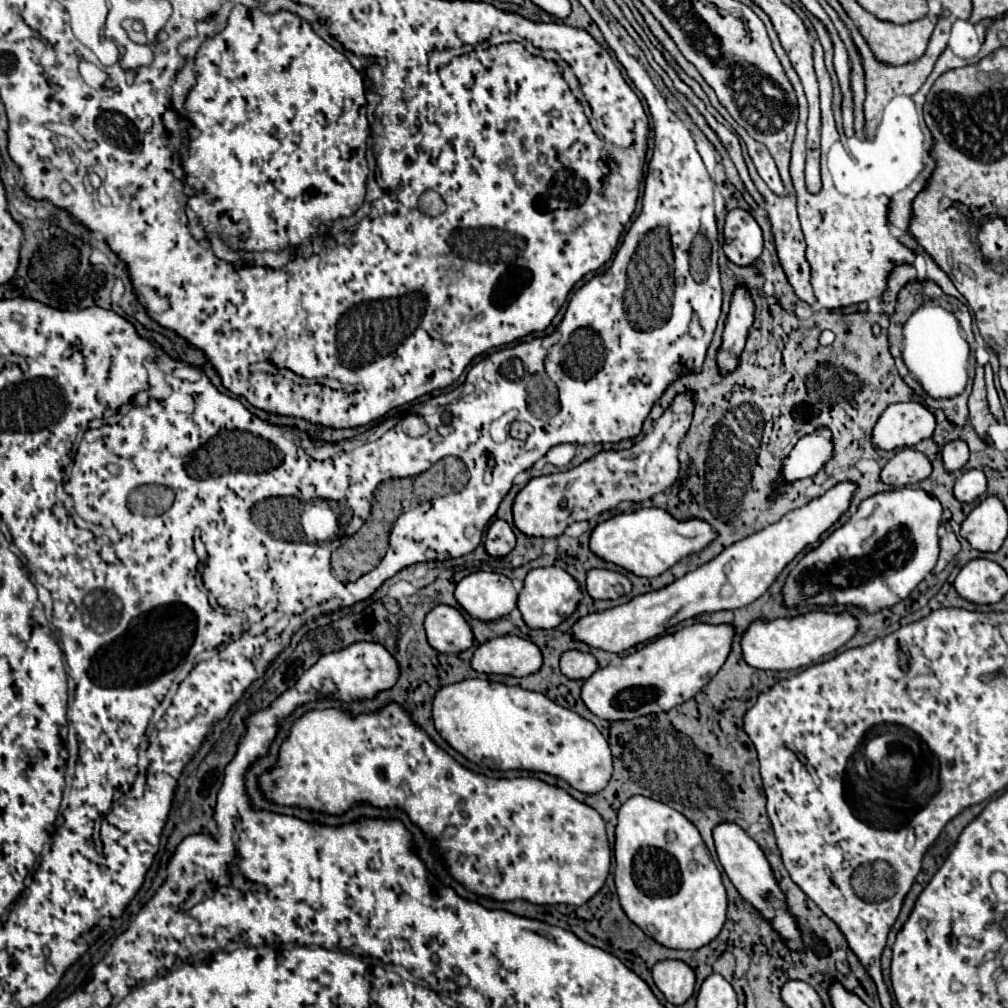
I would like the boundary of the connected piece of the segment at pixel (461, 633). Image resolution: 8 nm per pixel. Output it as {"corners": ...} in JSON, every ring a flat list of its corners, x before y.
{"corners":[[437,605,427,613,425,631,429,645,439,653,461,653,473,645,473,631,465,617,451,605]]}

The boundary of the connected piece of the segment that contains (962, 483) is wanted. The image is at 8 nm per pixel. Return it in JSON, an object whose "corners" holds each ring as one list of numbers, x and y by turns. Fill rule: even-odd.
{"corners":[[969,469,961,473,955,481,955,497,961,503,975,501,985,493,985,489,987,489,987,479,985,479,985,473,979,469]]}

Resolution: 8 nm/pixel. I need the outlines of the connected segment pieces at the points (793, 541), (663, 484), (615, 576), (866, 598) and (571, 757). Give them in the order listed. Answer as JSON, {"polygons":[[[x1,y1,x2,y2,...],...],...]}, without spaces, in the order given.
{"polygons":[[[843,481,829,489,825,495,809,501,807,505,789,511,781,521,769,525,767,529,753,533,751,537,737,541,727,547,713,561,689,571,685,577,673,581,671,585,637,595,625,605,617,605,607,611,591,613,579,623,573,625,573,637,585,641,591,647,599,647,609,653,623,653,639,643,645,643,653,637,663,635,669,627,697,617,701,613,713,613,721,609,737,609,759,599,771,583,779,577,779,573,799,555,807,545,817,543,819,537,835,523,843,513,847,513,853,493,857,491,857,483]],[[677,393,667,411,653,423,653,429,631,449,601,451,575,469,531,479,517,493,513,503,513,519,517,529,529,537,557,537,575,521,589,521,623,501,645,501,671,487,679,475,679,443,689,429,693,409,695,393]],[[591,569,587,571,587,591,593,599,619,599,631,591,631,581,619,571]],[[897,487,885,493,877,493,865,499,857,513,835,533,831,533,817,549,809,551,789,573,783,595,789,607,813,607,813,605,857,605,875,613,883,607,891,607,903,599,929,575,939,557,939,525,943,505,937,497,923,489]],[[463,679,437,691,433,721,455,751,483,769,487,763,499,771,543,771,565,779,573,789,586,794,604,789,612,776,613,756,601,731,543,693,505,687,505,683,487,679]]]}

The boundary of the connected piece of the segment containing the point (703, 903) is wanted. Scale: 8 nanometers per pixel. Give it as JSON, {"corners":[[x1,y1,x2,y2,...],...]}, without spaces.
{"corners":[[631,797,617,814,615,828,615,887,625,915,651,939,669,949,701,949,721,931,727,913,727,895,721,873,699,831,679,811,649,797]]}

